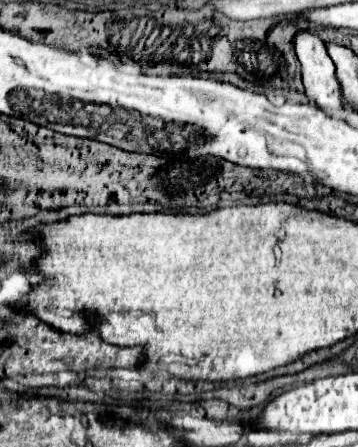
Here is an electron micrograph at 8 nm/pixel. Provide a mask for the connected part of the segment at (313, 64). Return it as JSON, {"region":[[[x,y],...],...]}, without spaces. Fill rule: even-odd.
{"region":[[[300,32],[296,36],[294,48],[302,64],[302,82],[306,88],[306,96],[312,98],[314,104],[328,114],[342,112],[342,88],[336,78],[334,62],[324,50],[324,42],[318,36]]]}

